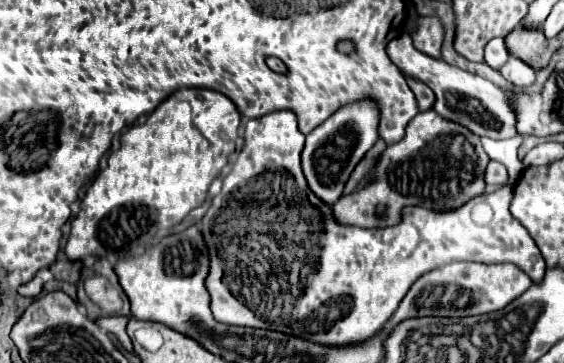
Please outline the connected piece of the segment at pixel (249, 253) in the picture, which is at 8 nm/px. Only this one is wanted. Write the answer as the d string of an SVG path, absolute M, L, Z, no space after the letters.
M277 111L277 113L269 113L265 117L259 117L255 121L247 123L245 129L247 137L243 143L243 149L237 155L235 165L231 167L231 171L223 177L223 189L217 197L213 197L211 207L207 209L207 213L203 215L199 229L203 231L203 239L205 239L205 247L209 249L209 275L205 279L205 287L211 295L211 311L213 317L219 323L225 325L241 325L241 327L253 327L253 329L269 329L269 331L281 331L285 335L297 335L303 337L311 343L323 343L327 347L347 347L347 345L355 345L355 343L365 343L367 339L371 339L371 335L375 335L395 313L395 307L401 303L403 295L409 291L411 283L415 283L415 279L419 279L419 275L433 271L437 267L443 267L447 263L453 261L475 261L475 263L513 263L517 265L521 271L525 271L533 283L541 283L547 269L546 263L541 257L539 247L535 247L535 241L531 239L531 235L527 235L527 229L519 225L517 219L511 217L509 213L509 203L511 203L511 187L501 187L495 193L485 193L481 197L471 199L467 205L459 207L457 211L447 211L447 213L435 213L423 207L407 207L403 209L403 221L395 227L387 227L387 229L359 229L359 227L343 227L339 225L333 215L331 209L319 201L307 187L307 181L303 177L301 166L301 152L303 151L303 143L305 143L305 135L301 135L299 127L297 127L297 117L293 111Z

